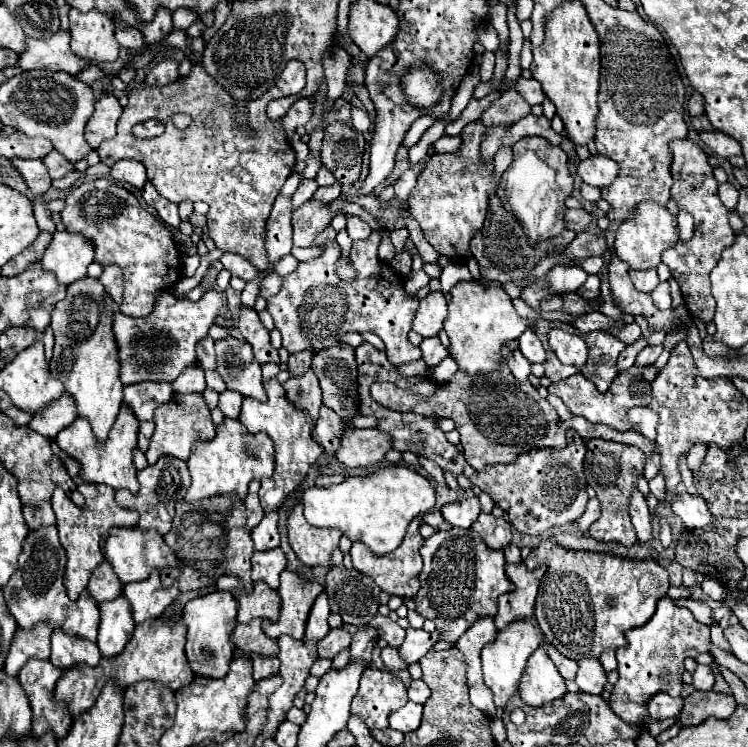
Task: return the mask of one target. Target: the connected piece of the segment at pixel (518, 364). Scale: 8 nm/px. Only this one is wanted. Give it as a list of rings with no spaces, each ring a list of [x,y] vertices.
[[[515,351],[507,357],[507,367],[511,369],[511,373],[519,379],[519,381],[527,381],[531,375],[531,363],[525,361],[525,357],[521,355],[521,351]]]

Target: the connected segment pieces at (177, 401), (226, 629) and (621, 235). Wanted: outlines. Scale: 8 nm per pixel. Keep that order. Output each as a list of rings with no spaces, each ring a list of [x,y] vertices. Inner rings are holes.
[[[199,393],[173,395],[169,403],[157,407],[157,411],[155,411],[155,433],[151,437],[145,457],[147,457],[149,465],[155,465],[157,459],[163,455],[171,455],[171,457],[187,461],[195,443],[211,441],[213,437],[215,437],[215,425],[211,421],[211,413],[209,413],[207,405],[203,403],[203,397]]]
[[[215,591],[205,597],[197,597],[189,601],[183,609],[183,623],[187,625],[187,645],[185,655],[189,665],[197,677],[221,679],[229,671],[229,663],[233,659],[233,643],[229,635],[237,625],[237,601],[227,591]],[[209,629],[209,633],[205,631]]]
[[[645,201],[645,203],[639,203],[633,217],[623,221],[621,227],[617,229],[615,253],[631,269],[647,271],[647,269],[655,269],[661,263],[661,253],[671,245],[675,245],[677,241],[679,241],[679,233],[677,233],[675,217],[665,207],[659,207],[653,201]]]

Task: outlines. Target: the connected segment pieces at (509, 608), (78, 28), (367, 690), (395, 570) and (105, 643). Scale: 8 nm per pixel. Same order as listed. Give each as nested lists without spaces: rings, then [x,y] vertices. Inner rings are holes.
[[[519,563],[519,565],[505,565],[505,573],[511,581],[515,581],[517,589],[499,597],[499,611],[495,615],[497,629],[499,629],[499,615],[501,615],[501,629],[505,629],[505,625],[513,621],[535,617],[535,597],[545,569],[539,567],[535,571],[527,571],[527,567]]]
[[[97,9],[81,13],[69,11],[71,21],[71,51],[87,61],[115,61],[119,55],[119,43],[113,37],[113,19]]]
[[[367,667],[361,675],[359,691],[353,697],[351,713],[363,717],[363,721],[371,731],[387,729],[389,713],[405,703],[407,703],[407,689],[395,673],[387,669]]]
[[[413,519],[409,524],[406,535],[401,545],[389,555],[385,557],[379,557],[379,555],[373,555],[365,545],[361,543],[353,543],[351,547],[351,557],[353,557],[353,567],[357,571],[361,571],[363,575],[369,575],[383,591],[387,591],[389,595],[399,595],[403,599],[413,599],[417,589],[419,589],[419,579],[417,575],[421,573],[421,555],[419,555],[419,549],[423,545],[423,537],[419,535],[419,525],[421,525],[421,519]],[[411,581],[411,589],[405,589],[405,585]]]
[[[123,595],[117,597],[115,601],[101,603],[99,611],[101,611],[101,625],[99,625],[97,647],[101,651],[101,657],[109,659],[123,651],[125,643],[133,635],[135,623],[131,621],[131,609]]]

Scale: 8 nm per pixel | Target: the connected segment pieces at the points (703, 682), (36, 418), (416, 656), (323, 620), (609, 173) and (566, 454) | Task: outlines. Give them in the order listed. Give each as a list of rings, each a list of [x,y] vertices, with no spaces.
[[[697,665],[695,673],[693,673],[693,687],[699,691],[713,689],[713,671],[709,665]]]
[[[63,393],[55,403],[47,405],[43,411],[33,415],[29,429],[37,431],[39,435],[47,439],[55,439],[57,433],[65,429],[67,425],[71,425],[75,419],[77,419],[77,409],[71,403],[71,397]]]
[[[407,629],[407,637],[405,641],[399,645],[399,655],[403,657],[403,661],[407,665],[417,663],[435,643],[437,643],[437,631],[435,633],[427,633],[423,629]]]
[[[321,593],[315,599],[315,605],[313,605],[311,613],[309,613],[305,641],[321,641],[329,633],[329,623],[327,623],[329,611],[331,611],[329,609],[329,597],[325,593]]]
[[[597,155],[581,161],[577,167],[577,175],[583,179],[583,183],[603,189],[611,185],[611,181],[615,181],[615,177],[619,175],[619,167],[615,161],[603,155]]]
[[[569,431],[567,439],[573,437],[573,443],[567,443],[565,449],[541,449],[523,453],[517,461],[509,465],[489,465],[477,473],[477,481],[473,481],[481,491],[489,493],[493,501],[507,499],[511,503],[507,515],[509,523],[519,529],[521,533],[539,535],[551,527],[565,525],[575,521],[587,503],[585,493],[585,475],[583,475],[583,457],[585,457],[585,443],[575,433]]]

